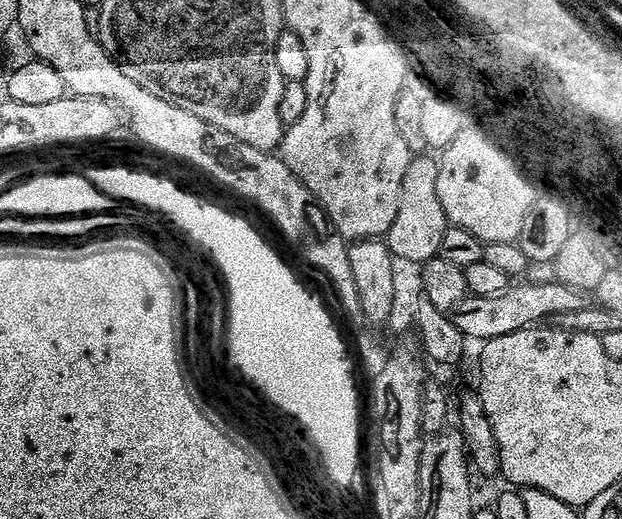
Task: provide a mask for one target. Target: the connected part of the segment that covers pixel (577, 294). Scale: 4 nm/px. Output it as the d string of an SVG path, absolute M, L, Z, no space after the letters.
M520 282L517 286L509 287L506 294L502 294L502 298L482 298L481 296L469 295L468 299L464 300L456 308L456 311L451 313L454 326L458 326L458 330L462 330L462 334L469 341L480 340L479 342L487 342L494 338L502 338L506 334L514 334L523 328L530 328L539 325L547 316L560 316L567 318L572 312L580 311L583 308L589 307L590 296L588 292L580 292L577 288L570 288L559 282L551 282L552 284L524 284L528 282Z

